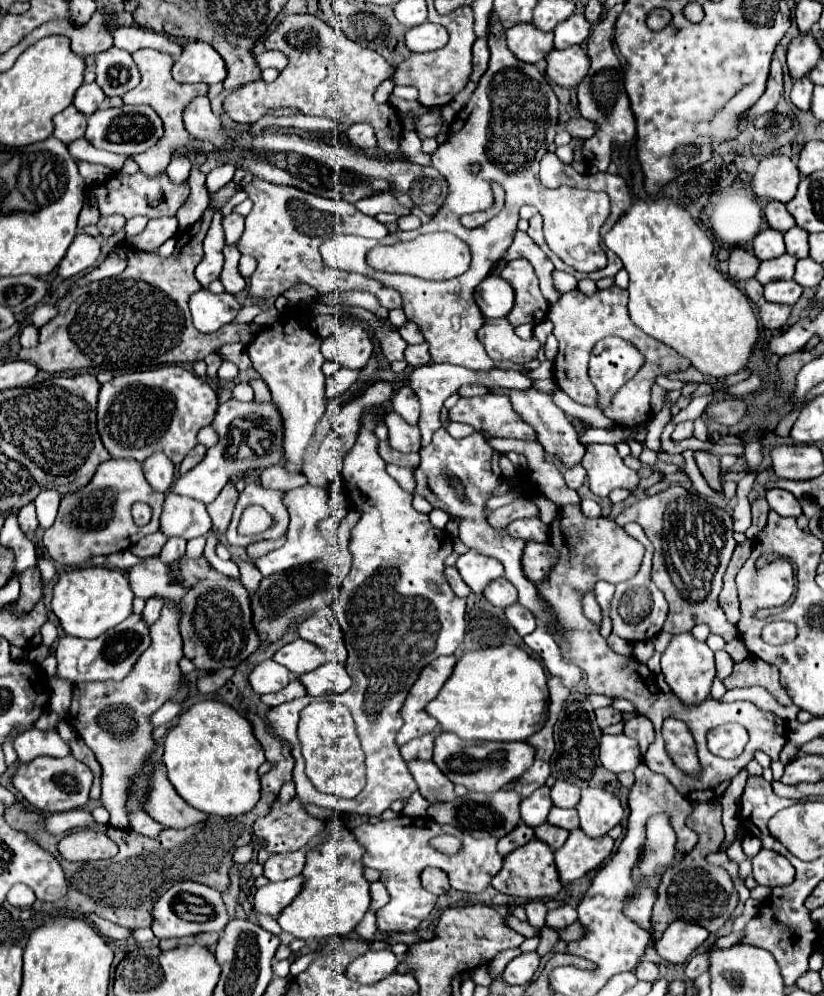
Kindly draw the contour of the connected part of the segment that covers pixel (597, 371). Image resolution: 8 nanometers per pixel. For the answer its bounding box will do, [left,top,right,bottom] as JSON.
[589,337,643,407]

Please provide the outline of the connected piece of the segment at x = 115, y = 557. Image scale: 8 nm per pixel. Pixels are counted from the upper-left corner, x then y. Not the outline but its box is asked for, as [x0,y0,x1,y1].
[107,551,143,571]

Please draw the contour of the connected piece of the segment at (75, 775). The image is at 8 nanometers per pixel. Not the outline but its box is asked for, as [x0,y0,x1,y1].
[13,755,93,813]

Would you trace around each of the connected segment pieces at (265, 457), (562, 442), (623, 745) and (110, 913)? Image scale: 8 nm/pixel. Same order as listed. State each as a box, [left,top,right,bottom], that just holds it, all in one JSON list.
[[171,399,283,505],[491,389,585,469],[599,735,643,773],[33,713,293,927]]

